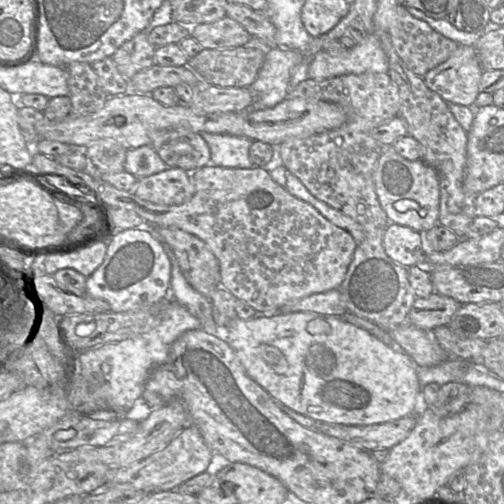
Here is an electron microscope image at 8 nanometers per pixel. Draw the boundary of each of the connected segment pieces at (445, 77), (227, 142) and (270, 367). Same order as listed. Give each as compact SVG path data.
M459 45L451 56L423 78L447 103L474 106L484 70L474 46Z
M199 133L210 149L210 164L226 168L250 169L254 165L249 157L252 140L228 134Z
M316 312L256 315L248 320L233 318L223 329L225 341L235 352L246 374L276 401L316 422L372 425L416 413L422 387L417 366L403 351L389 346L344 317Z

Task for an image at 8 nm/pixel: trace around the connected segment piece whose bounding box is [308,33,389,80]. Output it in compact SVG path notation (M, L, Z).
M370 33L362 43L357 43L345 53L333 56L326 51L319 51L311 57L308 77L313 80L324 80L347 74L388 73L388 58L382 49L377 35Z

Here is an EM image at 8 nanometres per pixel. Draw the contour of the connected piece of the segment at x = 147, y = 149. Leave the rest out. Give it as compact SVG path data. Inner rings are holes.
M150 145L128 149L126 152L124 171L136 178L158 174L168 168Z

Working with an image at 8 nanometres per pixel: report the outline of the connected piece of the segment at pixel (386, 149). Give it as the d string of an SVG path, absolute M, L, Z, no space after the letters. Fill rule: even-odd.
M392 145L382 146L382 153L374 174L374 185L389 223L407 226L422 234L438 225L439 178L436 170L423 160L409 161L400 156Z

